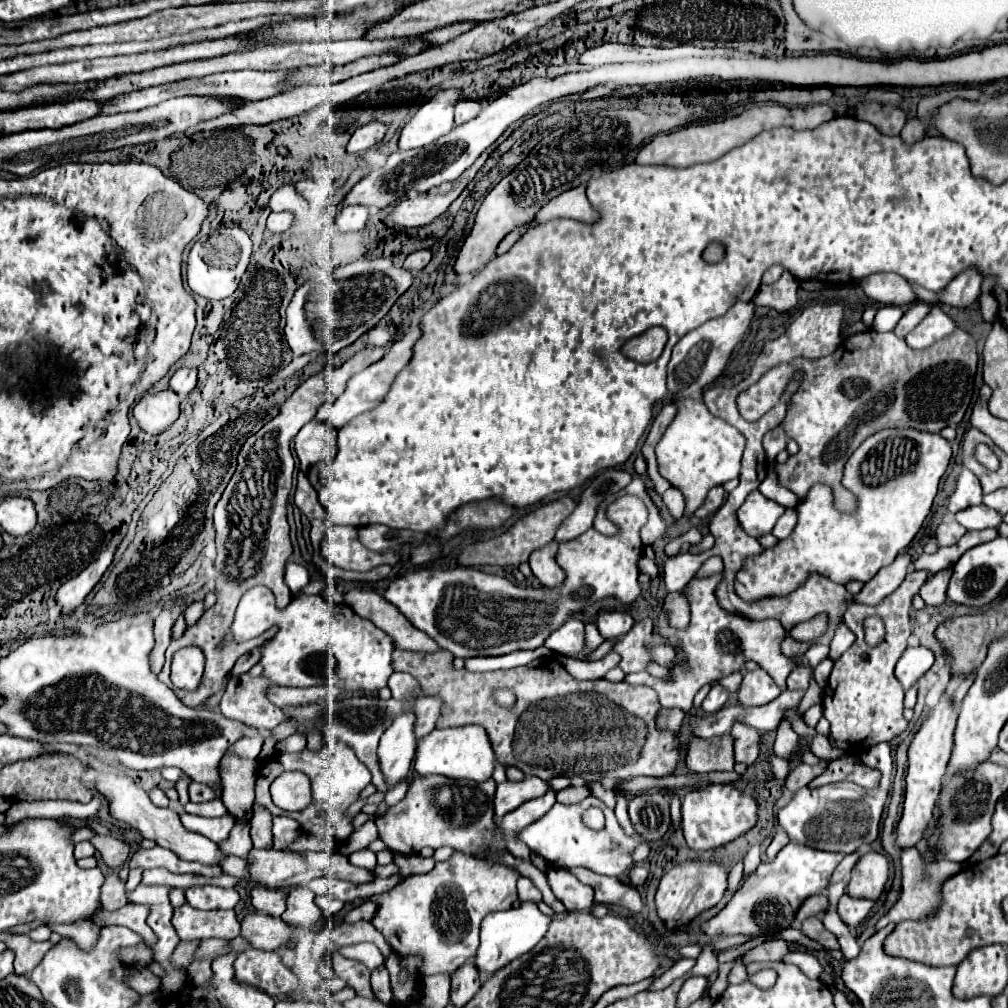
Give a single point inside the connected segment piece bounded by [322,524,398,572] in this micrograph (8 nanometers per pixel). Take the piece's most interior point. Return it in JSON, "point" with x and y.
{"point":[341,546]}

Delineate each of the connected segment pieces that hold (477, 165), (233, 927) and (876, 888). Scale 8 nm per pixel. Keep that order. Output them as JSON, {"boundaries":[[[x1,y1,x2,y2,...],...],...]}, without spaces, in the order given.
{"boundaries":[[[496,146,488,148,460,178,456,178,454,182,444,182,440,188,432,188,428,192,422,192,414,198,406,198,400,204,394,206,390,220,402,228,418,228,418,226,426,226,430,222,434,222,442,212,446,212,446,208,462,194,462,190,466,188,466,184,476,176,476,172,482,168,482,164,486,162,486,158,490,156,490,152]],[[190,904,174,908,172,924,180,940,204,940,204,938,236,938,240,934,240,922,234,910,196,910]],[[868,852,854,866,850,882,846,886,846,894,854,898,878,900,884,894,888,876,890,876,888,858,880,852]]]}

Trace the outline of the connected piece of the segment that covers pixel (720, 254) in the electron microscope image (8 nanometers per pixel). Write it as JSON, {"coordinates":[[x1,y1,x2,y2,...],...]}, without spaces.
{"coordinates":[[710,242,710,244,706,246,704,254,702,254,702,258,704,258,706,262,710,262,710,264,720,262,724,256,726,256,726,248,724,248,724,244,720,244,720,242]]}

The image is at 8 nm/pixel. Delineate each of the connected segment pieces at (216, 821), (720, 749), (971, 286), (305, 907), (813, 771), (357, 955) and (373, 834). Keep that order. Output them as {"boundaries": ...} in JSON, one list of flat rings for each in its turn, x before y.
{"boundaries":[[[182,812,180,818,184,818,184,826,192,832,198,832,202,836,206,836,212,842,220,842,226,840,232,826,236,824,236,818,232,814,220,816,220,818,204,818,204,816,194,816,194,814,186,814]],[[722,736,716,740,702,740,690,738,686,746,684,762,690,770,708,774,714,770,732,770,734,756,732,756,732,736]],[[966,268,966,272,957,275,944,290,944,294,932,294,930,290,918,288,916,296,924,302,942,302,950,307,965,309,980,296,982,274,976,268]],[[292,888,288,894,288,908,282,914,282,920,296,930,310,928,322,916,320,908,314,902,314,892,304,888]],[[826,758,826,760,820,760,820,762,814,764,814,766,798,762,798,764,790,770,790,774,784,778,782,786,784,786,786,790,790,790,790,792,796,792,796,788,806,786,806,784,810,784,816,776,820,776,820,774,826,770,828,762,830,762,828,758]],[[352,944,352,946,342,946,338,948,340,954,362,962,368,970,378,968,384,962,384,954,380,952,380,948,376,944]],[[366,822,364,826,360,826,358,830,352,832,352,836,348,838,348,842,340,848,342,854,352,854,356,850,362,850,362,848,368,848,368,844,372,844,374,840,378,838,378,830,376,830,375,822]]]}

